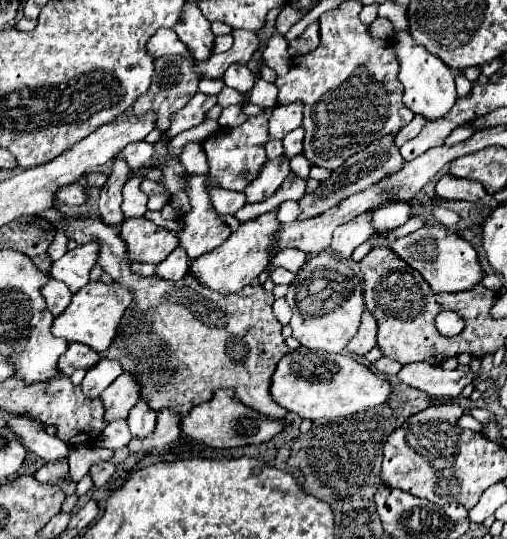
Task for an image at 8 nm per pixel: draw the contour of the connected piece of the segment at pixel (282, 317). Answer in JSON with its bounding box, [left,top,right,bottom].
[272,297,290,325]

